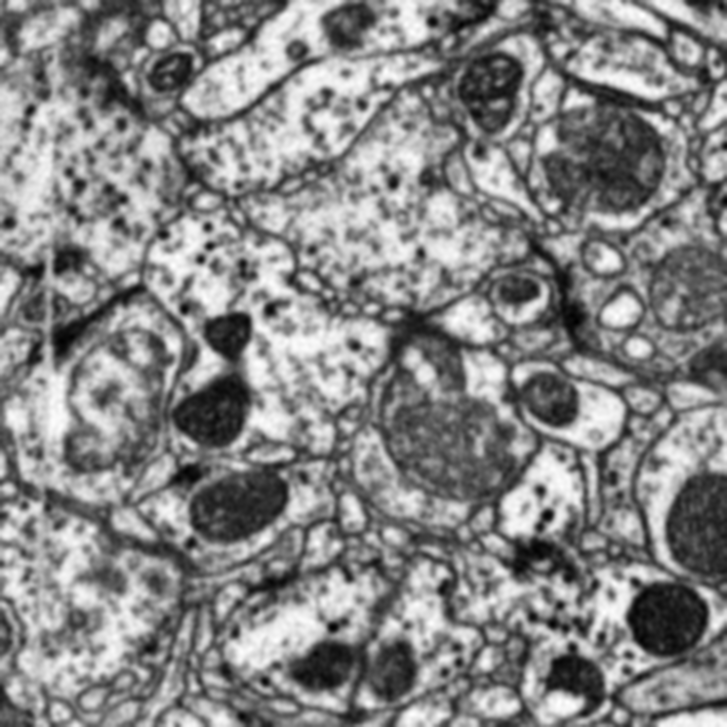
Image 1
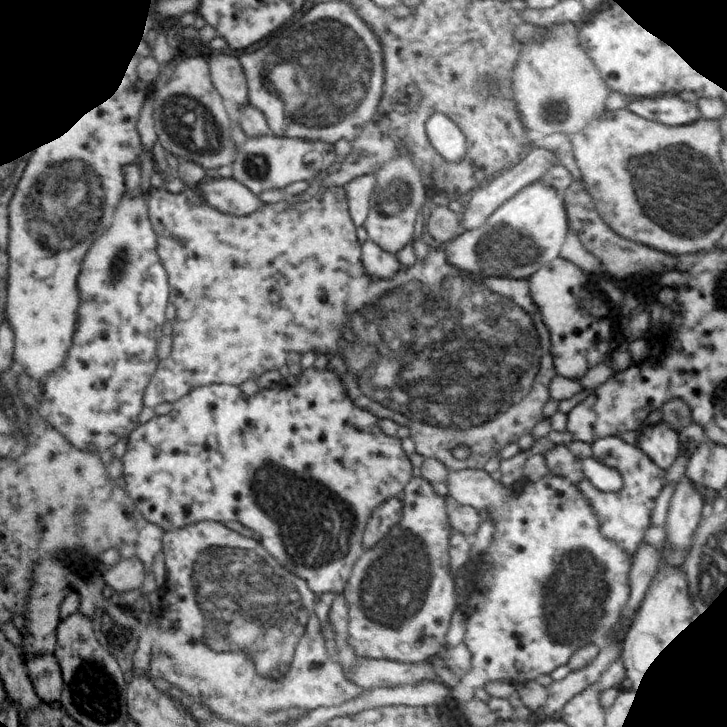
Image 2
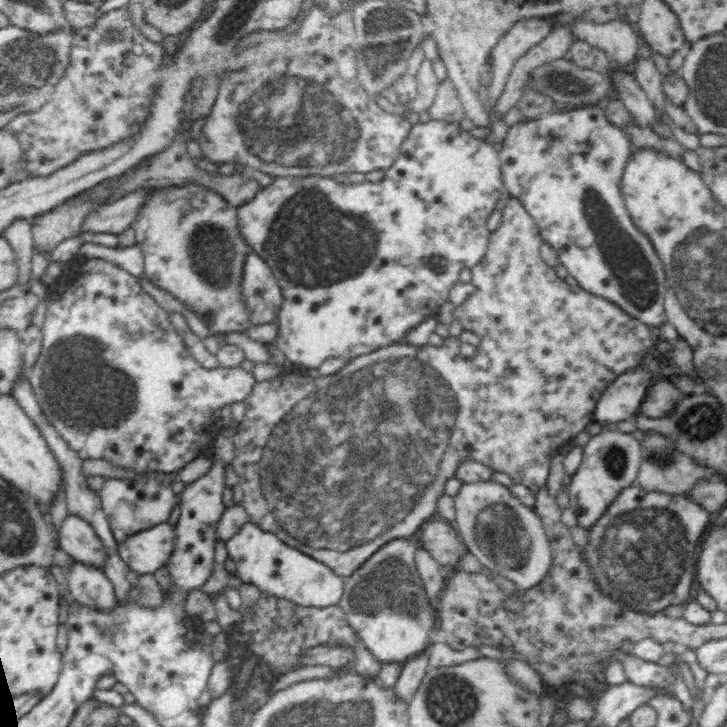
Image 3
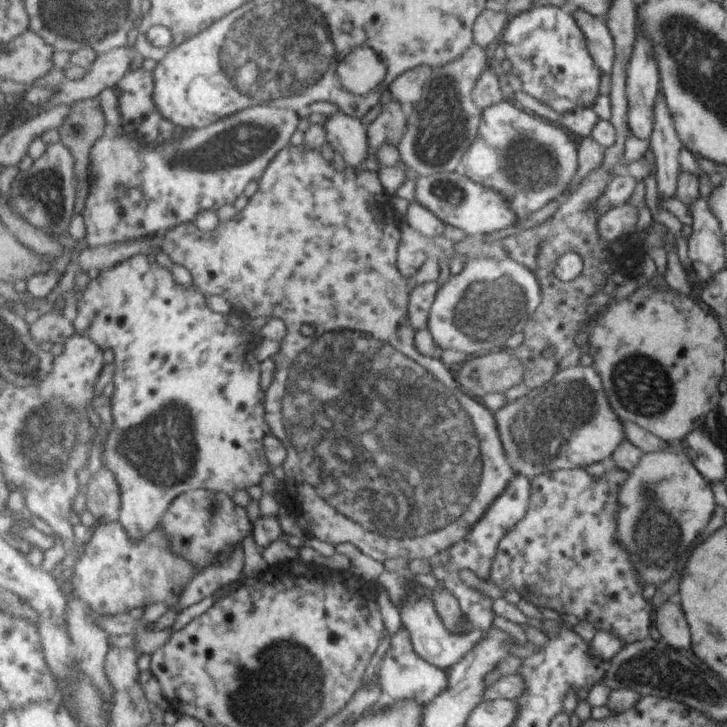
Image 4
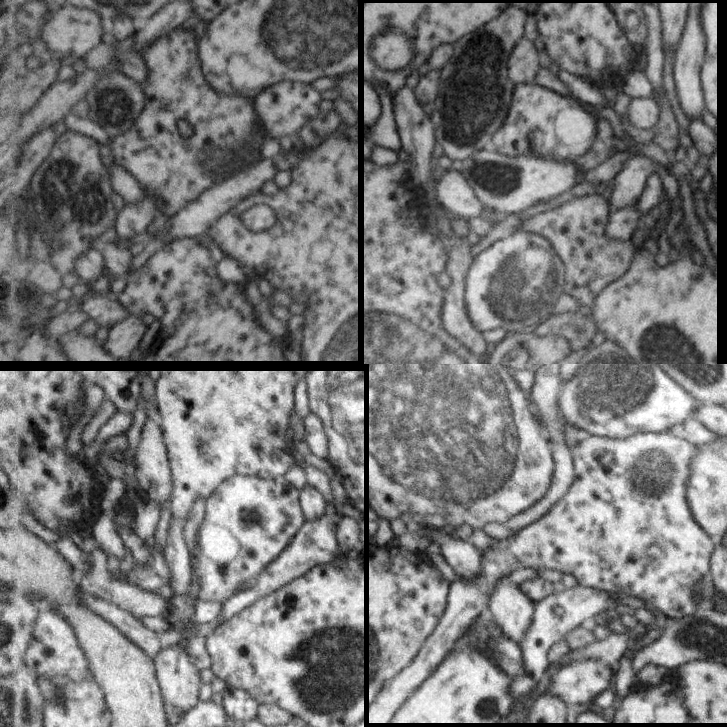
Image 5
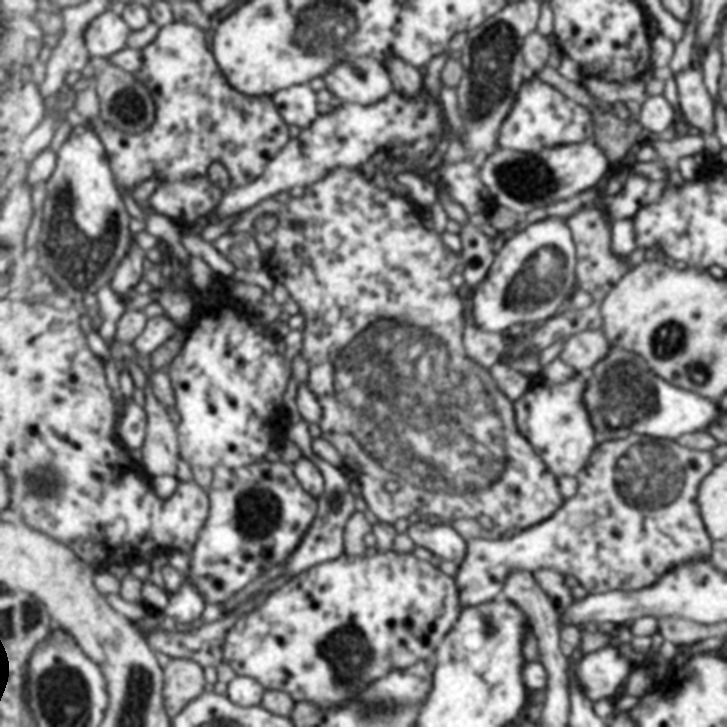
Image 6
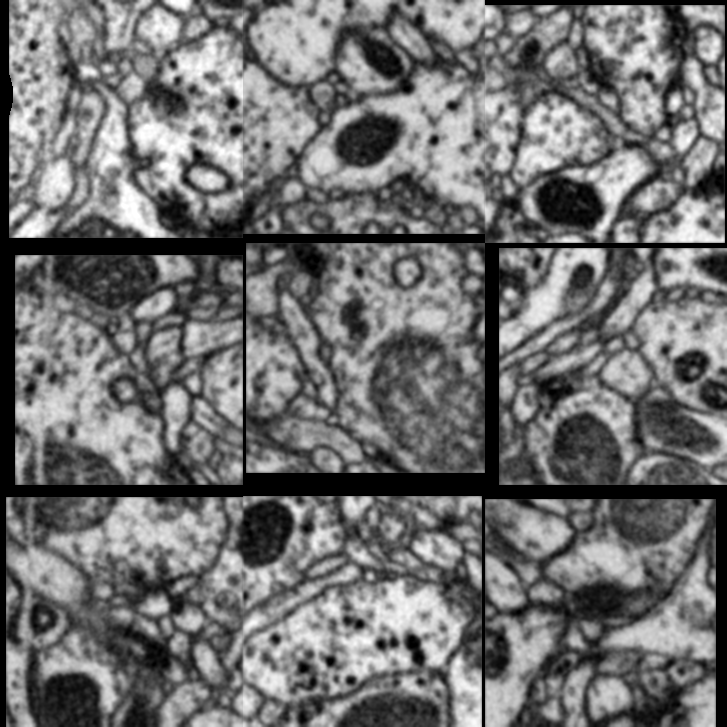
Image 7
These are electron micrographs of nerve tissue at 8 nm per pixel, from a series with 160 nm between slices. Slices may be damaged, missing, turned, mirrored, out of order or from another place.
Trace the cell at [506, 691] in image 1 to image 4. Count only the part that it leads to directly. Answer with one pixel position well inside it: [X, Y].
[491, 718]

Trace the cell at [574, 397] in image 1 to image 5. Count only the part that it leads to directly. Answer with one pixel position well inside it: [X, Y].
[622, 391]

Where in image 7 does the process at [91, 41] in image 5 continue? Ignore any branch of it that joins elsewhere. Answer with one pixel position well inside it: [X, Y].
[159, 27]

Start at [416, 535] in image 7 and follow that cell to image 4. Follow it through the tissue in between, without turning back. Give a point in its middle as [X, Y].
[419, 617]

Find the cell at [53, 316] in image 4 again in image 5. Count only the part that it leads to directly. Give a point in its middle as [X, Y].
[107, 314]

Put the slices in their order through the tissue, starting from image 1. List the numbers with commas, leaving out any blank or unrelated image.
1, 2, 3, 4, 5, 6, 7

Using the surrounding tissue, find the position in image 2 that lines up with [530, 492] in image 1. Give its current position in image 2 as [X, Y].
[552, 327]

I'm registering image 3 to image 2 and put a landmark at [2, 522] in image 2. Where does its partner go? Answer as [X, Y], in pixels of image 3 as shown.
[532, 14]

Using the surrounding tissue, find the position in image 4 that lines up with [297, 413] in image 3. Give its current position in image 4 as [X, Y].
[331, 490]

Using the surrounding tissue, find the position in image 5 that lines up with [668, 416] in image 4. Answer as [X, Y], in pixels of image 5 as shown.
[715, 386]

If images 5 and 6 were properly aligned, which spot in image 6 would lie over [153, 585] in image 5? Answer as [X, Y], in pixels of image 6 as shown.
[153, 578]

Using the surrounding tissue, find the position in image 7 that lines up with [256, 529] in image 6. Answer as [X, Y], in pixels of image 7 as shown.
[259, 543]

